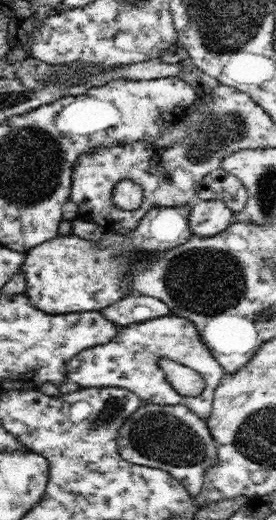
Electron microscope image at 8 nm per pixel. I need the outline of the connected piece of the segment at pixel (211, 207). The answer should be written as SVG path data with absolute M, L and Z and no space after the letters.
M222 199L198 202L188 216L190 231L200 237L220 234L232 224L233 213Z

